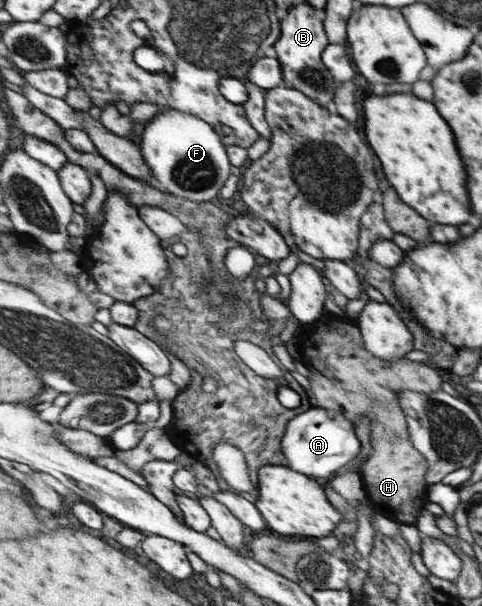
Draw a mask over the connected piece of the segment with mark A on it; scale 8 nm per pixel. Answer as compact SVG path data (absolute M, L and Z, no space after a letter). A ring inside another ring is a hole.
M319 405L308 408L290 422L282 439L282 450L287 456L288 466L319 480L319 483L327 483L343 465L361 453L363 445L355 430L355 423L337 411Z

